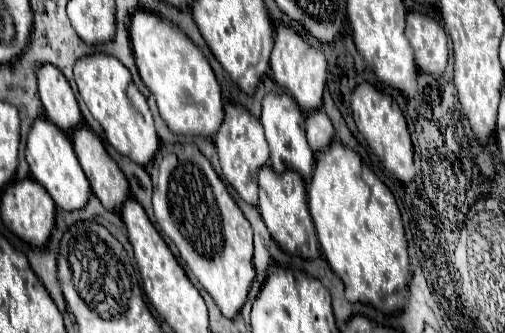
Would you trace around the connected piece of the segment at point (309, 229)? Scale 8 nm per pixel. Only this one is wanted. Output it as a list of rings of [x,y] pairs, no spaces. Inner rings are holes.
[[[269,166],[259,170],[259,212],[263,222],[267,224],[273,240],[289,254],[303,256],[303,258],[317,258],[319,256],[319,242],[315,238],[315,226],[311,222],[305,198],[305,182],[295,174],[295,170],[287,174],[275,174]]]

